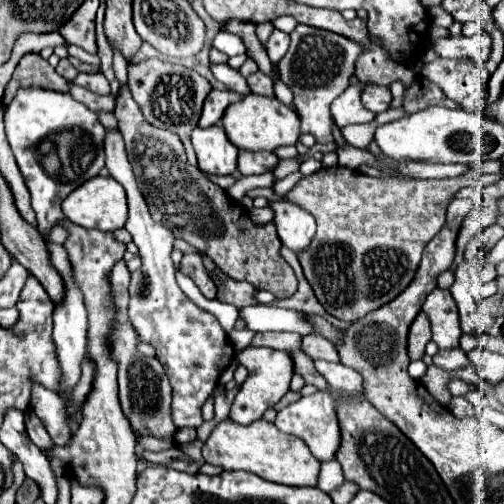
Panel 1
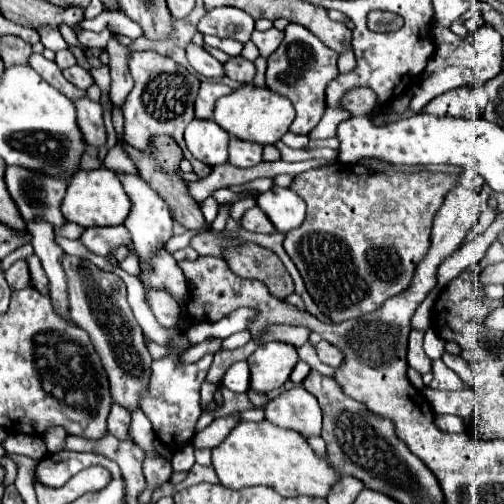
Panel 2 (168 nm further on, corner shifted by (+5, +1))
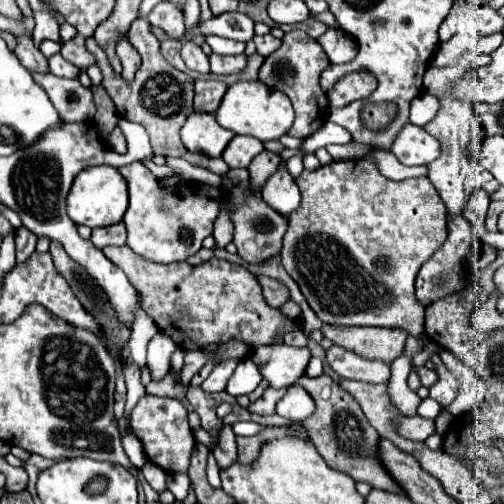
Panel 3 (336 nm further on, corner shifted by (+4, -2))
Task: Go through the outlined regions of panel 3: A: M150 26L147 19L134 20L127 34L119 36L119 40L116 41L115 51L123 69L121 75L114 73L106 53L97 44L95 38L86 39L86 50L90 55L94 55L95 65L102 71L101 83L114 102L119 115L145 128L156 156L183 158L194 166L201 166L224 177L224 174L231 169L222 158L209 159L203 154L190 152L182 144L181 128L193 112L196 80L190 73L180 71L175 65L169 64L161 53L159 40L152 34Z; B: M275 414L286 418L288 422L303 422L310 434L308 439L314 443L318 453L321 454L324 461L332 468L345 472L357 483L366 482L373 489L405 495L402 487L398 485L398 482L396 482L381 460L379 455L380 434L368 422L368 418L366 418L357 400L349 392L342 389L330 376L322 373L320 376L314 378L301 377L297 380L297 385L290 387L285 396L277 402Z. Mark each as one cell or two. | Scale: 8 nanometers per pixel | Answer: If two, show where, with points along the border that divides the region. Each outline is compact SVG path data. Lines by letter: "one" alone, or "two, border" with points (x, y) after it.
A: two, border (127, 34), (129, 43), (140, 56), (140, 64), (132, 80), (128, 81), (120, 76)
B: two, border (297, 385), (303, 387), (314, 403), (312, 415), (302, 421)

